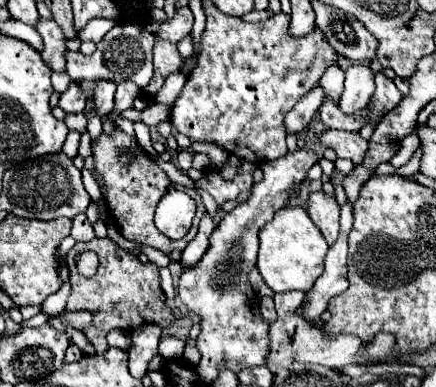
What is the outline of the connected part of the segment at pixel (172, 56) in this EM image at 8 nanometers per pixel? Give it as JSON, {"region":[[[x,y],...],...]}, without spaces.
{"region":[[[158,39],[153,48],[154,75],[151,83],[147,85],[147,89],[143,89],[143,95],[149,97],[149,99],[153,99],[157,95],[157,91],[165,83],[165,77],[173,71],[179,71],[181,65],[183,65],[181,55],[177,51],[177,45]]]}

